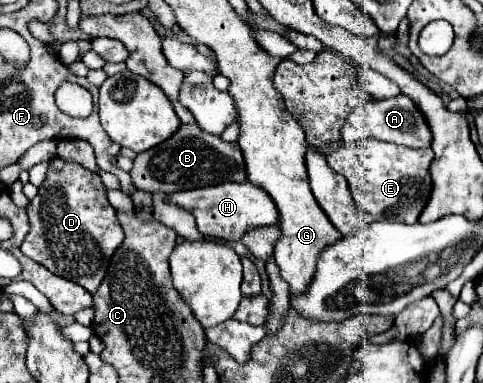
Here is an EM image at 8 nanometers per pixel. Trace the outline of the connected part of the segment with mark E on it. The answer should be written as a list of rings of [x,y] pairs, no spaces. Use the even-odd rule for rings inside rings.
[[[374,138],[342,144],[336,152],[326,156],[328,166],[348,180],[354,204],[358,208],[358,218],[364,224],[378,220],[390,222],[416,222],[424,204],[428,202],[428,192],[432,192],[432,180],[428,168],[432,162],[432,148],[414,150],[390,142],[380,142]]]

